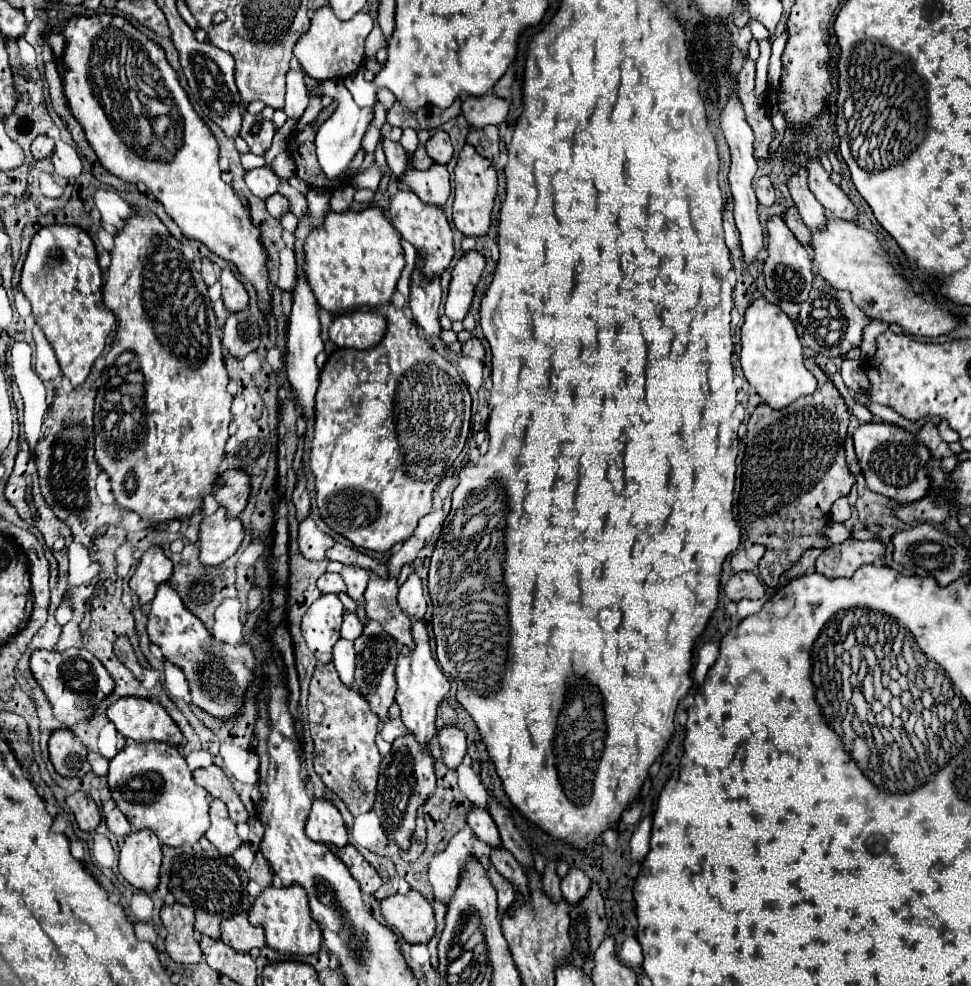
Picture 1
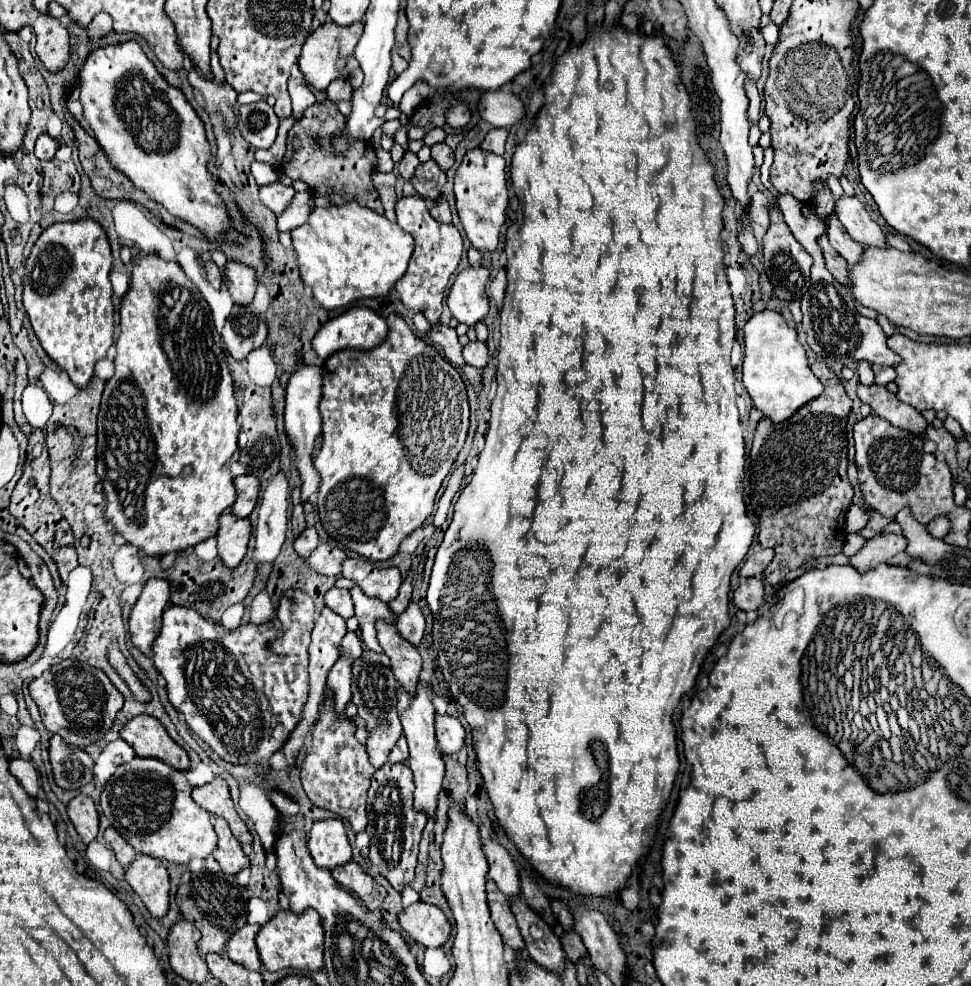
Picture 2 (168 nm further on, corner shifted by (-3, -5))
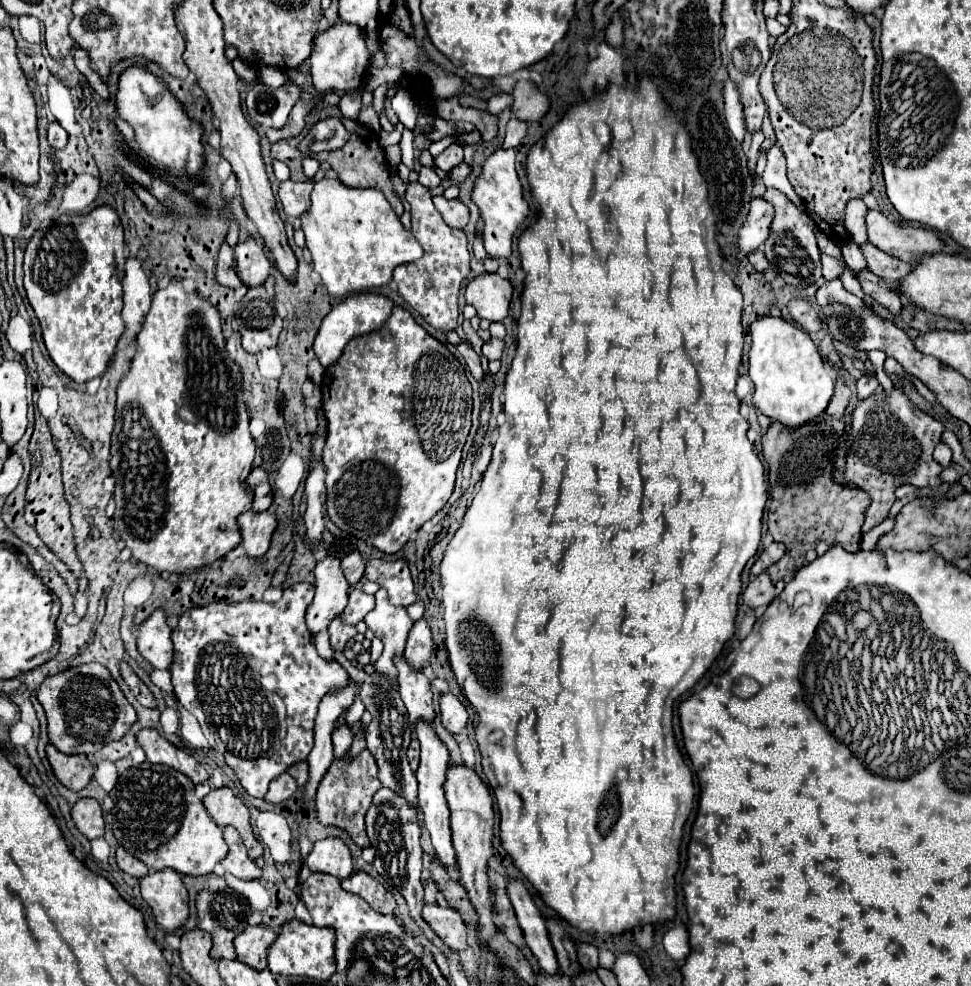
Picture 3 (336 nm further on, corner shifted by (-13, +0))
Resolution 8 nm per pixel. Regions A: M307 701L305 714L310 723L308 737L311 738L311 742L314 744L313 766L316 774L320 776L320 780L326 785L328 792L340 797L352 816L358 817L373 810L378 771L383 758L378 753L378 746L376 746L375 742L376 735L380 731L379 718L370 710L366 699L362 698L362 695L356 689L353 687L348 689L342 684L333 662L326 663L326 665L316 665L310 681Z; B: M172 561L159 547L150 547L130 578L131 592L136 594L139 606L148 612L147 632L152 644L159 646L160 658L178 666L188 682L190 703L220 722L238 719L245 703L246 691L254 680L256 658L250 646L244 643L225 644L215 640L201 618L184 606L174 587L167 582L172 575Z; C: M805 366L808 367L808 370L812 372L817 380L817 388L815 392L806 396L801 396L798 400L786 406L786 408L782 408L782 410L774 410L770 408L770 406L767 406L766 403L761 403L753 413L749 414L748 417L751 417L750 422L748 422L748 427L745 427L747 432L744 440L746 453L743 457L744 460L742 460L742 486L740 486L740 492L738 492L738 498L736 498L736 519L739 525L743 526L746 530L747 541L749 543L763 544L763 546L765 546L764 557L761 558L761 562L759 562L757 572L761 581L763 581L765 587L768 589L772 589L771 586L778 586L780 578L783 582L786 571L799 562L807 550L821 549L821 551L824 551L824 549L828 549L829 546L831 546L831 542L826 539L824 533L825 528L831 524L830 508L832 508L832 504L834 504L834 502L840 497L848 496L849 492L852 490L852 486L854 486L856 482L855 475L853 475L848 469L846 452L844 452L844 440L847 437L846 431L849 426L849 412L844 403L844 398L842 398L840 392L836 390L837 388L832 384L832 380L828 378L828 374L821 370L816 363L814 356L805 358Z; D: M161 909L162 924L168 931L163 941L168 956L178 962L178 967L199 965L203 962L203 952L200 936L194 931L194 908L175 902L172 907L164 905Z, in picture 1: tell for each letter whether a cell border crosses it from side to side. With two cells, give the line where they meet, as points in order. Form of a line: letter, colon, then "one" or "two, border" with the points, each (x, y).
A: one
B: two, border (166, 583), (163, 583), (156, 590), (155, 596), (147, 608)
C: one
D: one

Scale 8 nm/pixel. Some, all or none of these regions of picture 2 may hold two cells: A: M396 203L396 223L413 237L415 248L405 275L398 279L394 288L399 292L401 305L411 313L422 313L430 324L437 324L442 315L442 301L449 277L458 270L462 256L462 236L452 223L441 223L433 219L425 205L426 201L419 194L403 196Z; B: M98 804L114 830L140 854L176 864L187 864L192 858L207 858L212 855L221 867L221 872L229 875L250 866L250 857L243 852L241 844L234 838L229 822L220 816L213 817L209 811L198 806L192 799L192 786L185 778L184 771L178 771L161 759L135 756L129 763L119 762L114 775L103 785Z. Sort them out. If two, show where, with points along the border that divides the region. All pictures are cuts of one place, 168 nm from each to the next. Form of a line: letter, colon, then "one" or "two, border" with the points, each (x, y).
A: one
B: two, border (213, 817), (213, 829), (217, 841), (211, 852), (212, 854)

